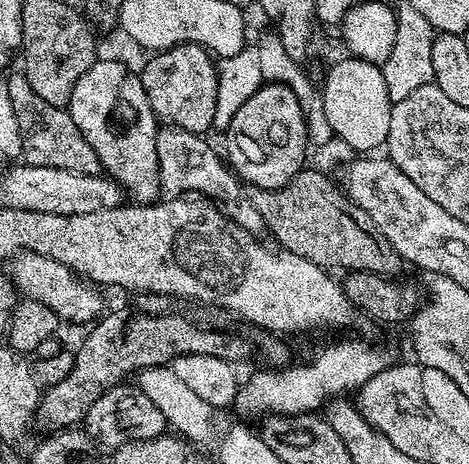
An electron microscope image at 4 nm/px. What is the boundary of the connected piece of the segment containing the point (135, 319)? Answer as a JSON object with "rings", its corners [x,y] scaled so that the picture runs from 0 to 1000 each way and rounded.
{"rings":[[[256,664],[249,672],[232,670],[213,683],[186,709],[188,716],[173,737],[171,750],[160,752],[162,778],[158,797],[149,797],[147,810],[132,815],[113,836],[94,836],[85,856],[85,873],[77,879],[75,912],[87,914],[94,927],[134,927],[168,916],[186,897],[192,875],[217,858],[226,841],[247,834],[249,828],[267,821],[273,806],[292,804],[303,793],[337,793],[365,787],[380,767],[454,767],[473,772],[484,784],[510,787],[510,776],[520,776],[537,759],[537,741],[520,724],[503,716],[467,716],[461,707],[433,707],[416,698],[401,681],[384,672],[350,672],[343,681],[330,681],[324,672],[279,672],[273,664]]]}

